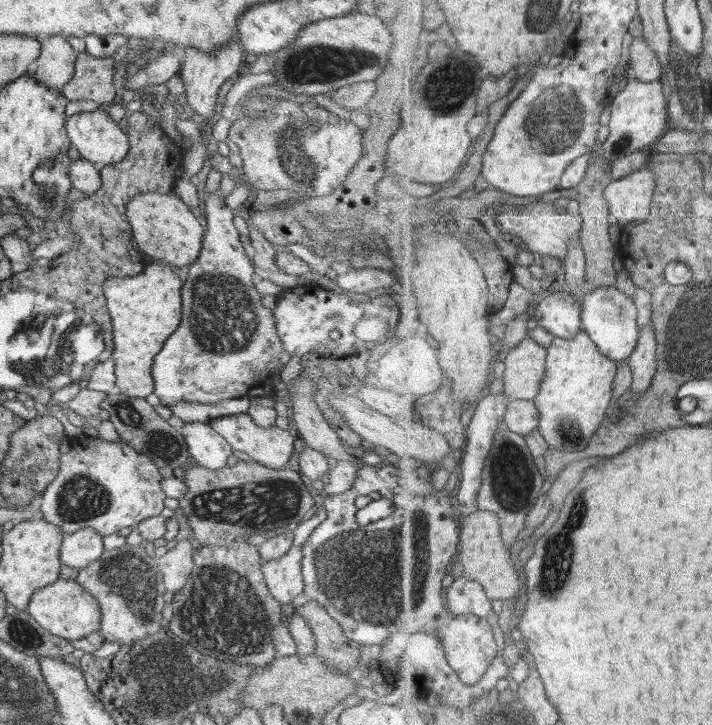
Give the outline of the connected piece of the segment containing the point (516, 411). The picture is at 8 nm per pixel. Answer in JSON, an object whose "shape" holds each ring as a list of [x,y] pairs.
{"shape":[[[516,399],[510,404],[506,422],[510,429],[527,437],[541,430],[542,412],[536,400]]]}

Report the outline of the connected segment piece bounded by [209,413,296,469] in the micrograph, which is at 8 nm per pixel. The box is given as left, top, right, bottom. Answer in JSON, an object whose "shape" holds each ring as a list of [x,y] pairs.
{"shape":[[[247,413],[214,418],[209,422],[209,425],[227,440],[233,450],[245,453],[250,459],[258,461],[261,465],[271,469],[288,468],[288,461],[292,456],[296,441],[293,431],[282,430],[276,425],[269,427],[258,426],[252,422]]]}

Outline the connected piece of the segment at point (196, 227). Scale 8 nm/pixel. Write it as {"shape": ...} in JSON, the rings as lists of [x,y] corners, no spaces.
{"shape":[[[140,193],[131,197],[125,207],[136,244],[155,261],[182,267],[192,264],[198,258],[205,235],[204,223],[201,218],[194,216],[175,193]]]}

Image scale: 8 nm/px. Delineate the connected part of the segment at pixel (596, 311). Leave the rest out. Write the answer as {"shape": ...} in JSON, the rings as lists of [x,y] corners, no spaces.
{"shape":[[[605,286],[590,291],[583,302],[584,328],[593,336],[599,347],[618,362],[630,358],[639,347],[643,329],[639,321],[640,309],[635,297],[618,286]]]}

